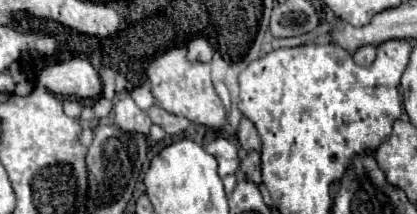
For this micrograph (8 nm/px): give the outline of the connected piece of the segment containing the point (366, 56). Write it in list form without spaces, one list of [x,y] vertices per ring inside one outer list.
[[[362,46],[362,48],[358,48],[358,52],[354,52],[352,58],[354,58],[356,64],[368,66],[368,64],[372,64],[374,58],[376,58],[376,48],[374,48],[374,46]]]

